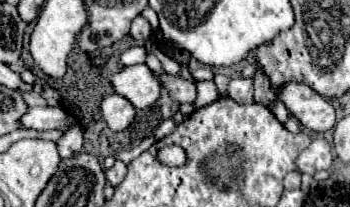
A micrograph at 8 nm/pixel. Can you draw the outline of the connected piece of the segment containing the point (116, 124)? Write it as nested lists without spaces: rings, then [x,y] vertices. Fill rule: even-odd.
[[[111,94],[101,102],[101,114],[113,132],[121,132],[133,122],[135,106],[127,98]]]

